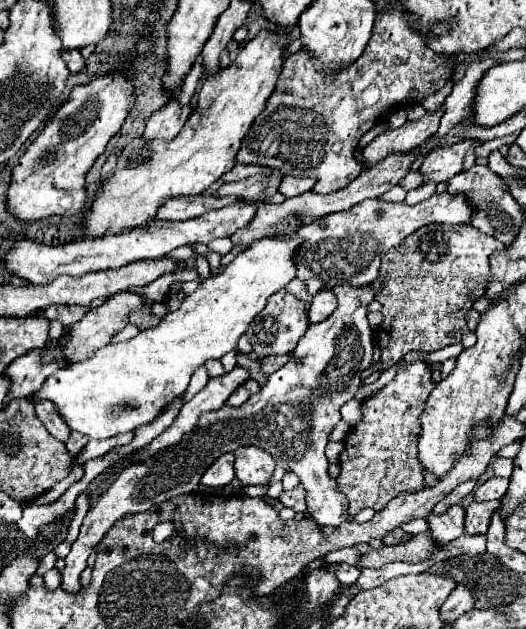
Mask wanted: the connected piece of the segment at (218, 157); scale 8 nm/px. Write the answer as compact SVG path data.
M266 30L246 42L228 68L204 80L198 94L200 110L194 108L172 142L146 138L130 140L120 152L114 172L100 182L90 210L84 212L82 236L102 238L106 234L122 234L140 228L156 218L160 206L168 198L198 196L228 172L236 164L236 154L252 122L262 114L266 100L274 92L286 42L286 34Z

